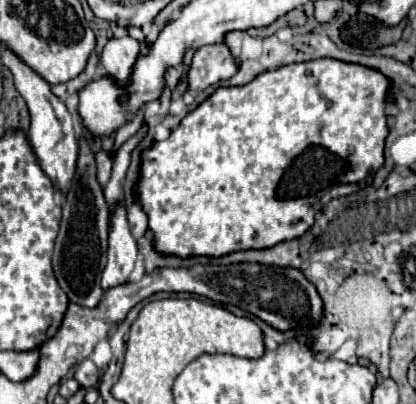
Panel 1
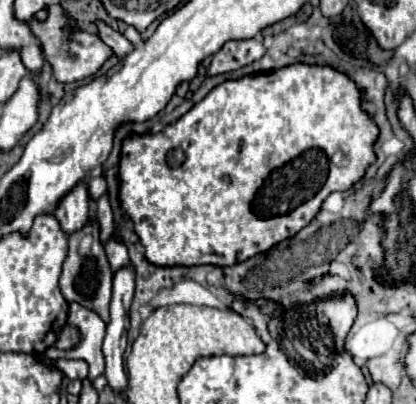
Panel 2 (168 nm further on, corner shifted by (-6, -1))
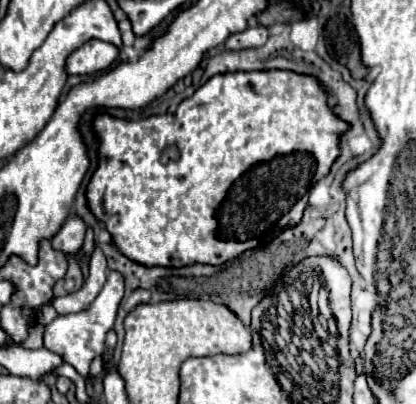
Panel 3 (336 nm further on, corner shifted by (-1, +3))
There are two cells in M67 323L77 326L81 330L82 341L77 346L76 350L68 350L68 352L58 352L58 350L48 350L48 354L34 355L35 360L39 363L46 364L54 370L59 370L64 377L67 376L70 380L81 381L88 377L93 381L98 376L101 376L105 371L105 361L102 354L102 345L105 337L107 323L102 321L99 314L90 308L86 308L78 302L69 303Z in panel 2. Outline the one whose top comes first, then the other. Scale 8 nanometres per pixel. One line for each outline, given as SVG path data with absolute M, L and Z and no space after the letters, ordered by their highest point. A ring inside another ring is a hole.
M78 302L69 303L67 323L77 326L81 330L82 341L76 350L58 352L48 350L50 359L82 359L88 363L88 378L93 381L105 371L105 361L102 354L102 345L105 337L107 323L102 321L99 314L90 308L86 308Z
M44 354L34 355L34 358L38 360L39 363L46 364L46 366L54 370L59 370L64 377L67 376L67 378L72 381L81 381L88 377L89 367L85 360L66 358L50 359L44 356Z

